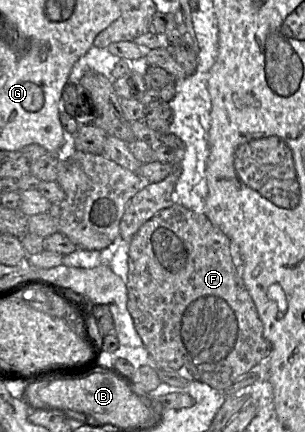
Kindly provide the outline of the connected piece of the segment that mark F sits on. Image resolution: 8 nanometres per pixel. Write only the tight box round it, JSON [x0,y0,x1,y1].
[126,204,271,392]

